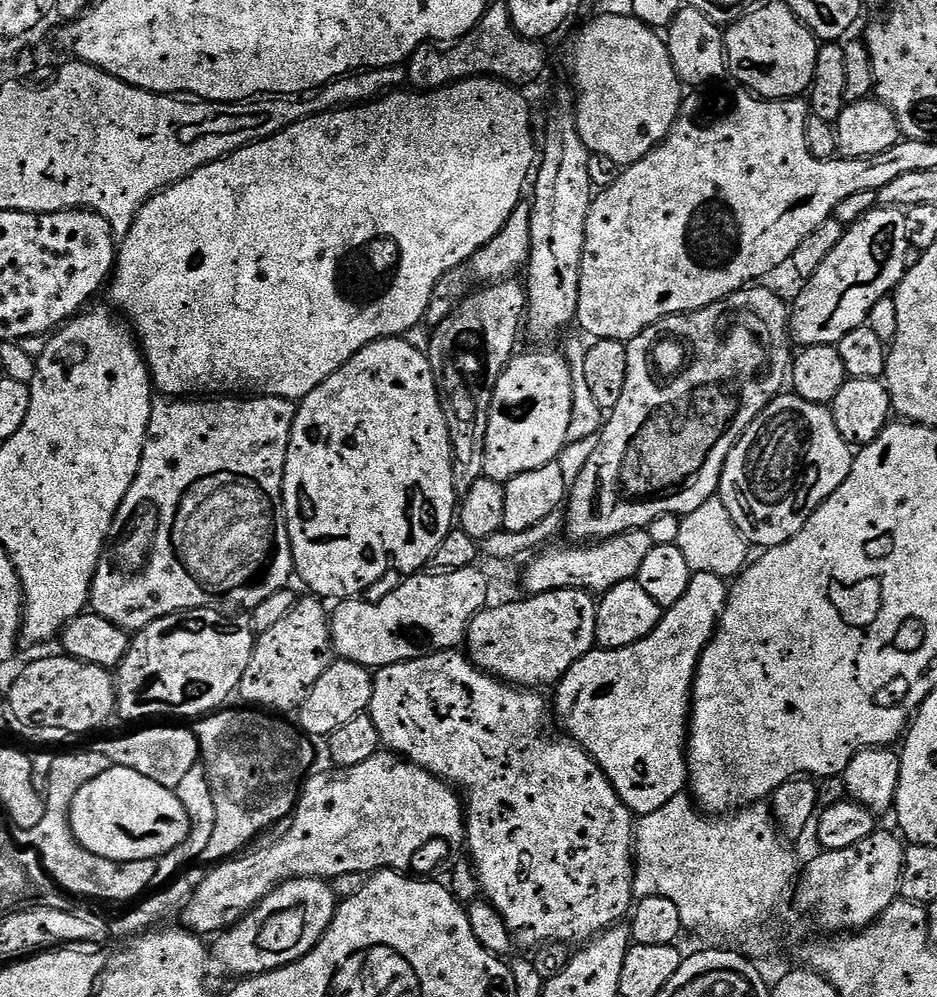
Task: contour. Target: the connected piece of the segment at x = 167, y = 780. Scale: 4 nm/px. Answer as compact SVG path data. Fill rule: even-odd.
M156 722L151 726L137 727L140 728L137 732L128 732L125 736L112 736L98 744L98 751L106 754L109 765L138 770L138 774L154 778L158 786L175 790L178 782L182 782L182 778L186 778L186 774L190 774L192 767L200 760L200 744L191 727L171 728L168 724L171 723Z

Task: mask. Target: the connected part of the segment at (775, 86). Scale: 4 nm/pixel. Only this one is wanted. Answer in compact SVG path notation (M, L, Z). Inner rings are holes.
M787 3L768 4L753 8L747 16L736 23L727 25L724 32L724 55L726 57L726 68L740 84L745 84L749 93L755 94L766 100L786 100L789 98L800 98L812 87L814 78L814 62L816 61L816 50L818 47L817 37L795 16Z

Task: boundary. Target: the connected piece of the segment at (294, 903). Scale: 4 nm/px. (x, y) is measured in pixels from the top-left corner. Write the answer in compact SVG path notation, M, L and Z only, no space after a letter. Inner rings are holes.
M287 880L285 884L281 884L280 887L275 888L273 892L267 896L266 899L260 901L243 920L239 920L236 924L231 925L227 930L219 933L215 937L216 948L214 944L214 956L224 964L224 968L228 972L233 972L236 978L247 978L249 976L259 976L261 972L273 972L276 968L285 968L287 964L294 963L295 960L301 960L303 956L307 954L308 951L314 947L315 944L324 936L325 930L330 926L330 922L334 918L338 907L338 899L333 892L333 885L327 880Z

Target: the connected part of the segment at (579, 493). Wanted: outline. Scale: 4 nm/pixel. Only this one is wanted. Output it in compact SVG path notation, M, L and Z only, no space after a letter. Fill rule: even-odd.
M749 286L740 289L732 296L727 296L725 300L719 300L714 302L710 306L706 306L702 310L697 312L685 312L683 316L667 316L662 318L657 322L657 324L652 324L646 330L642 330L642 334L638 334L634 339L627 341L628 346L628 373L626 374L626 387L622 390L622 398L618 398L618 406L614 406L607 413L606 419L603 421L603 428L599 431L598 439L596 441L596 449L594 454L590 454L590 462L586 462L586 467L582 469L582 474L578 474L578 478L570 486L570 495L566 500L566 512L568 508L568 532L573 536L573 541L576 542L599 542L602 540L609 540L611 536L620 536L623 532L629 532L632 528L642 528L647 529L650 524L654 523L659 516L672 515L683 518L688 516L694 510L698 510L698 506L702 506L702 502L706 502L712 496L717 495L720 486L720 475L724 469L724 463L726 458L730 454L730 450L735 444L739 442L742 438L744 431L750 426L750 422L754 422L754 418L758 418L758 414L764 409L770 401L776 399L777 396L781 395L783 386L785 387L786 381L790 376L790 369L794 359L794 349L793 341L790 339L790 308L780 296L775 296L768 288L760 288L764 286Z

